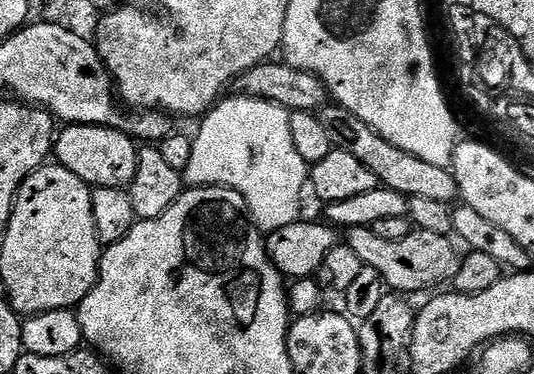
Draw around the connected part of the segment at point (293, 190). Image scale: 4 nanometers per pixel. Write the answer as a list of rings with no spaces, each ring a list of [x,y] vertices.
[[[236,95],[230,100],[218,99],[204,113],[197,136],[192,137],[191,158],[183,180],[189,186],[235,190],[243,198],[252,223],[268,234],[279,226],[293,224],[302,215],[301,187],[306,187],[307,176],[301,173],[303,161],[291,142],[289,109],[270,100]]]

